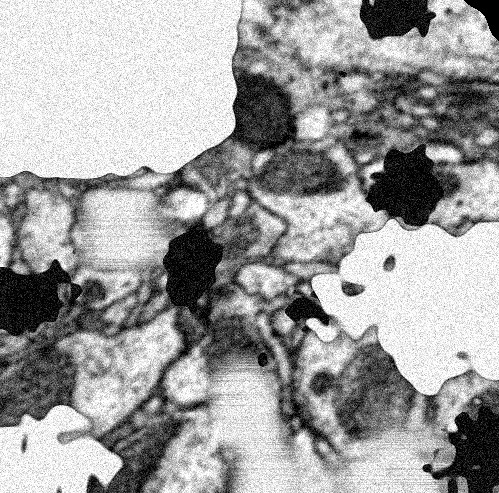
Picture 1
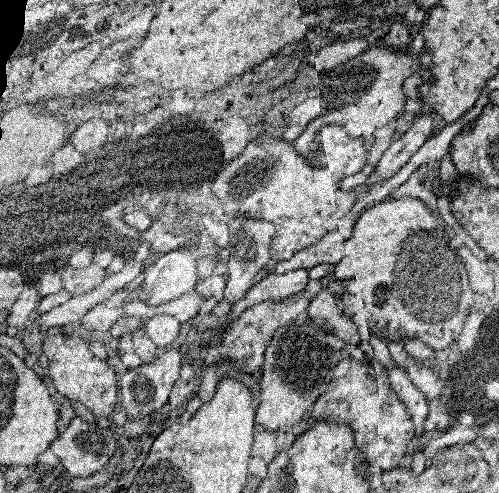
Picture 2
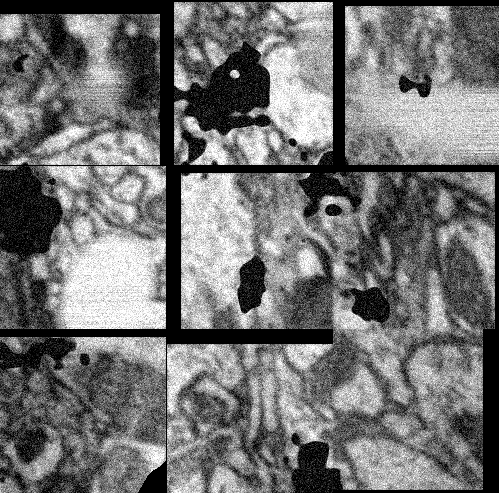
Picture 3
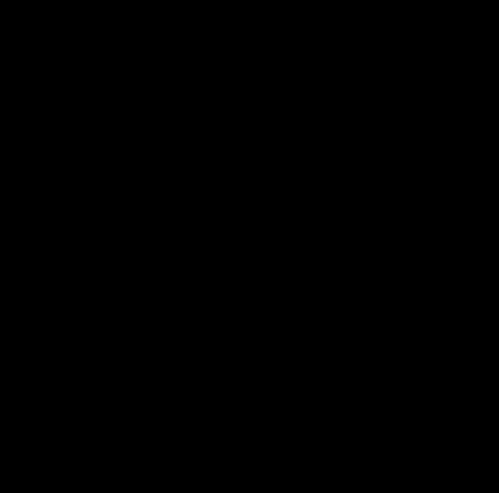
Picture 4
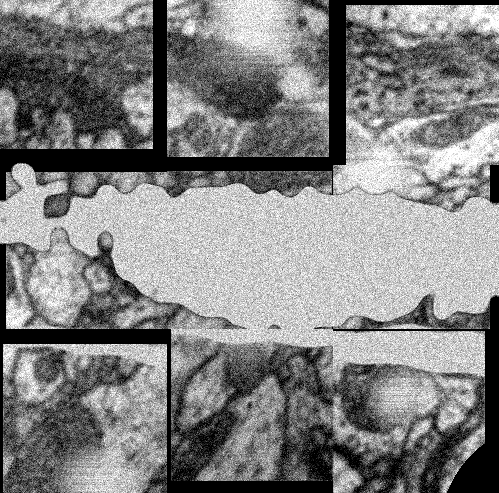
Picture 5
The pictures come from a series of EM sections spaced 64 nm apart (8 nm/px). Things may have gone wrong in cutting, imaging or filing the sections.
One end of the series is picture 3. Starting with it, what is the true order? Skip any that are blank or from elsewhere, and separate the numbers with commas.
3, 2, 1, 5

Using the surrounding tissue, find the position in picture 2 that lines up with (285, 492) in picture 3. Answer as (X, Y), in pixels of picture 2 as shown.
(183, 329)

